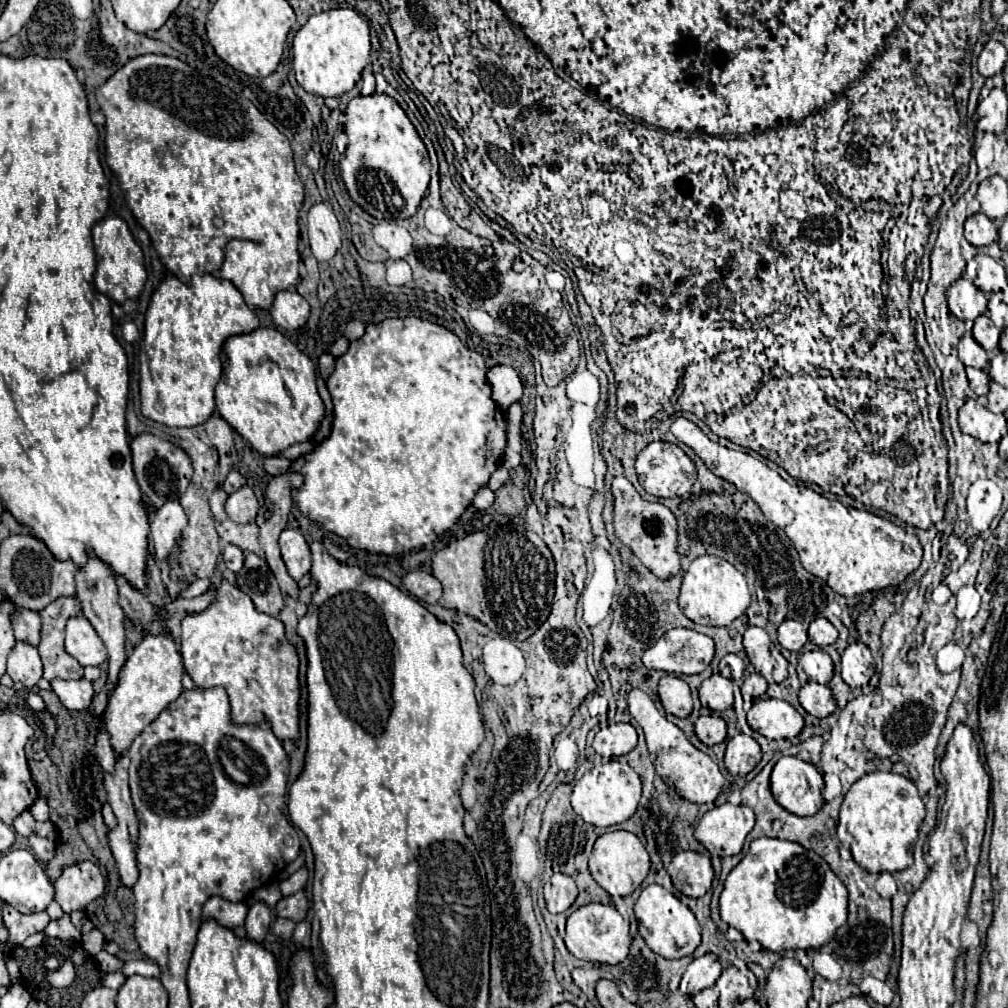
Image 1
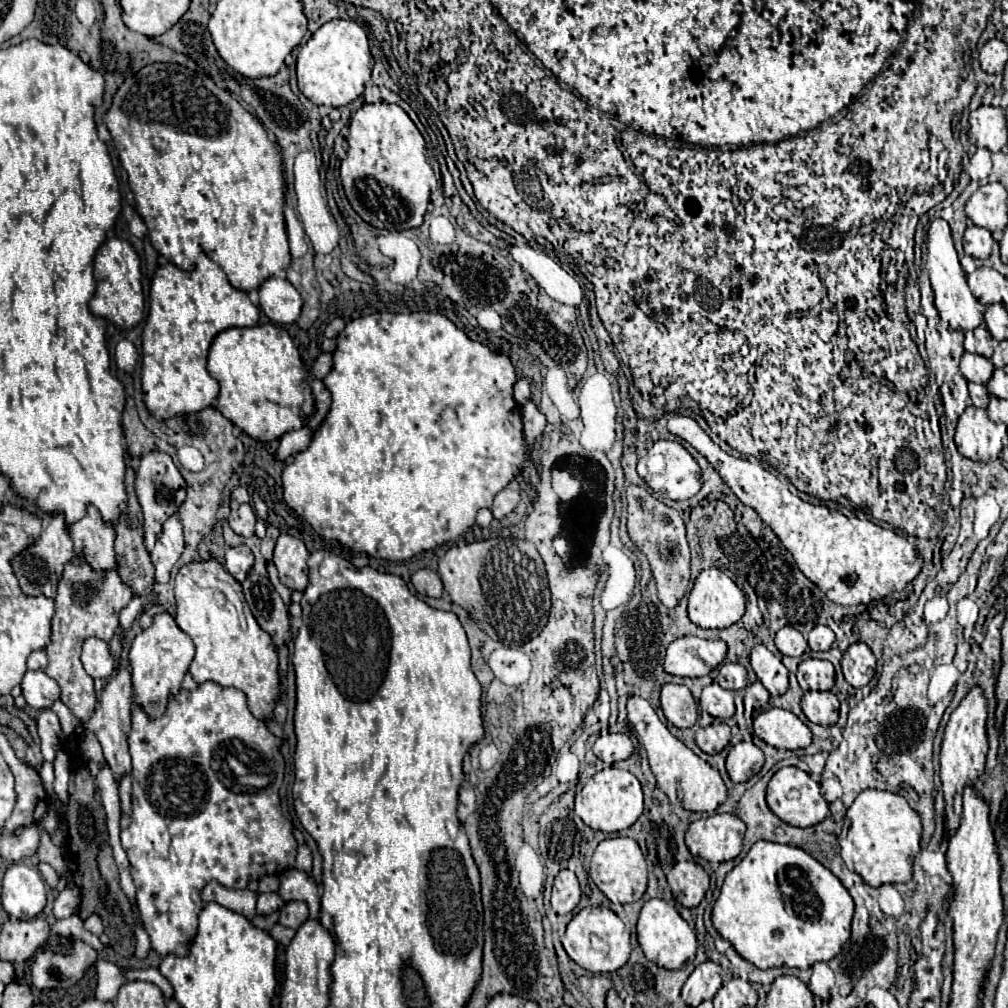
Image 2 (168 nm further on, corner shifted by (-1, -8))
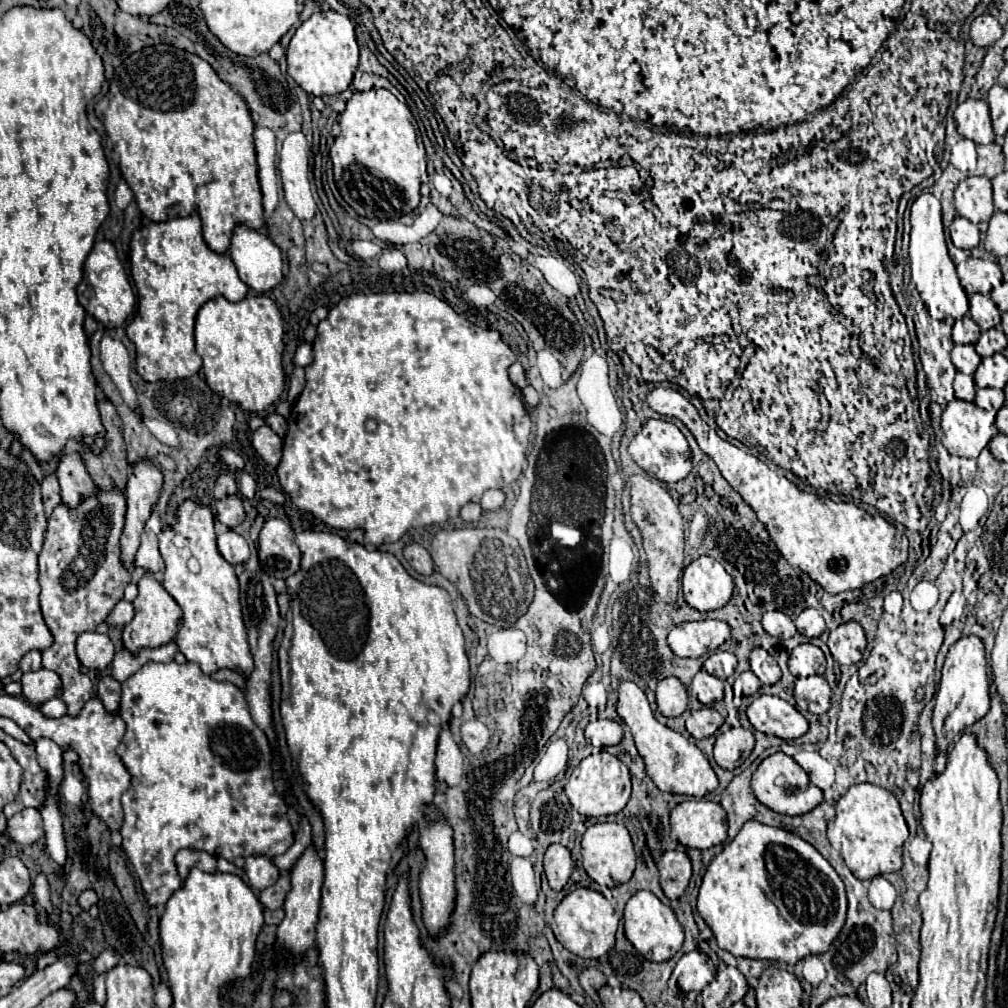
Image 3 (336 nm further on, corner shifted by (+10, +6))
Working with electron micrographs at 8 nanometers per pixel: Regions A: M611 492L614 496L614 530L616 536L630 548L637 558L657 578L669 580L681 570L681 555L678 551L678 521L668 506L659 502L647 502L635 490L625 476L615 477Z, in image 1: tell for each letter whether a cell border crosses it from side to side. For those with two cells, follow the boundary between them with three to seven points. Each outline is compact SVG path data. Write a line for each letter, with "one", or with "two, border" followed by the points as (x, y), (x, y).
A: one

